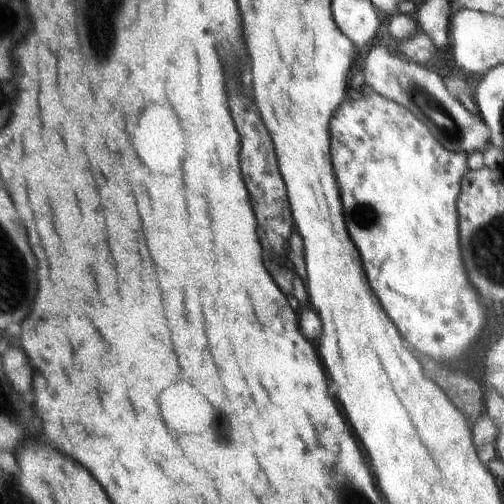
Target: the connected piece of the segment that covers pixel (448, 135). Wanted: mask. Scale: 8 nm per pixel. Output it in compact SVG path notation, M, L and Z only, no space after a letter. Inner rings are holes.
M374 46L366 58L364 52L359 52L361 71L364 72L365 87L369 93L380 94L384 98L393 100L404 106L428 130L432 136L446 148L452 152L466 152L467 155L473 152L483 152L489 148L490 131L488 126L481 120L476 118L472 112L468 112L462 103L452 96L444 82L440 80L440 76L436 72L430 72L422 64L404 60L396 54L390 54L388 48L384 46Z

